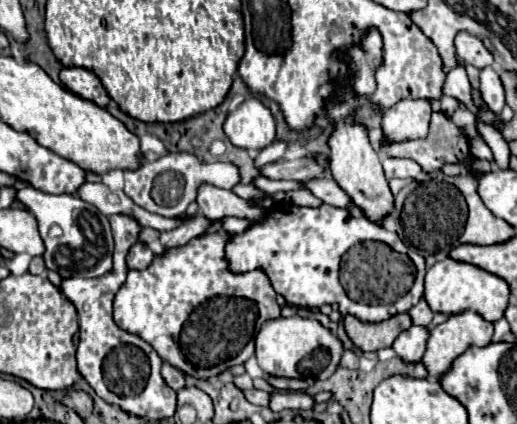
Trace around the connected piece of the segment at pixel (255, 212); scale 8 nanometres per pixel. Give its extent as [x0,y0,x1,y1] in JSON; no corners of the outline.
[196,184,266,222]

